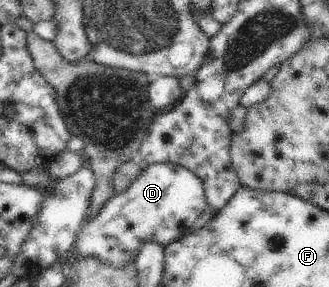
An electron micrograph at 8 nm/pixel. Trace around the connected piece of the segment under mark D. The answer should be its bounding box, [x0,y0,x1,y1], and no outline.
[53,162,205,270]

